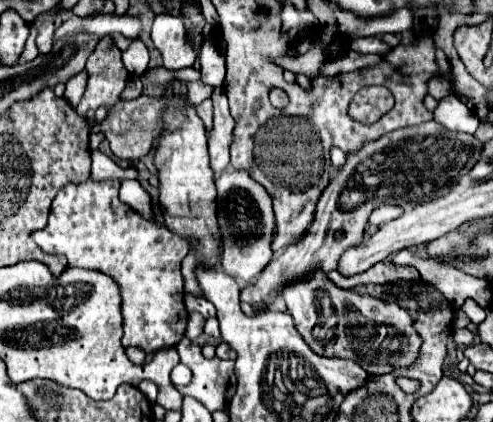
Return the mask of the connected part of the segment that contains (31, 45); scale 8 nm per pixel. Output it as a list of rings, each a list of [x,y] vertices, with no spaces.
[[[31,28],[31,34],[29,34],[27,42],[25,42],[25,50],[23,50],[19,62],[31,62],[31,60],[37,58],[39,52],[37,52],[37,46],[35,46],[35,36],[37,36],[37,28]]]

